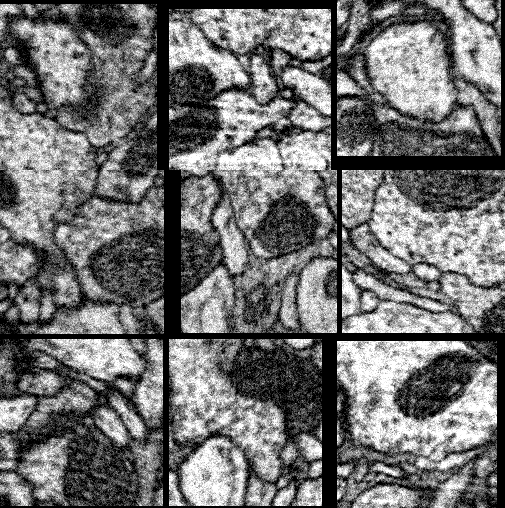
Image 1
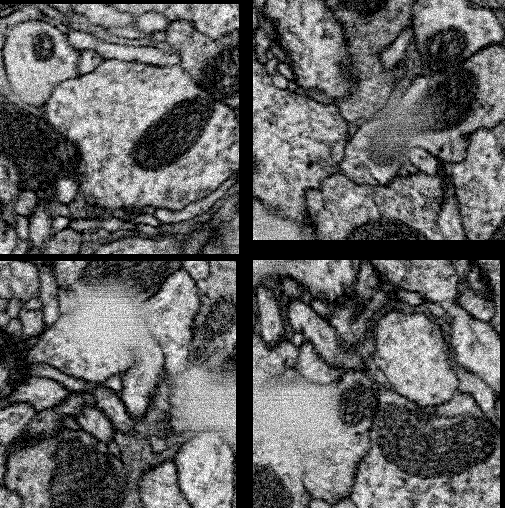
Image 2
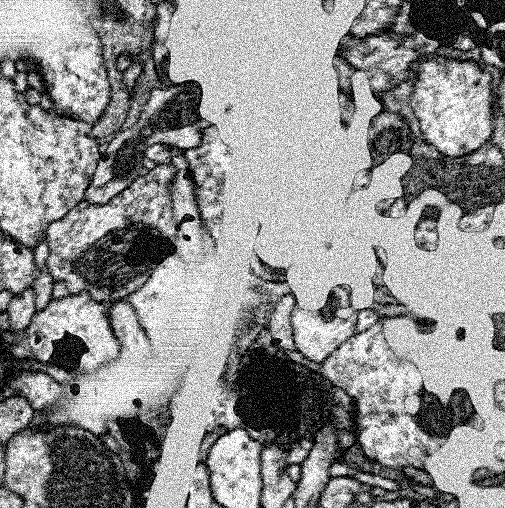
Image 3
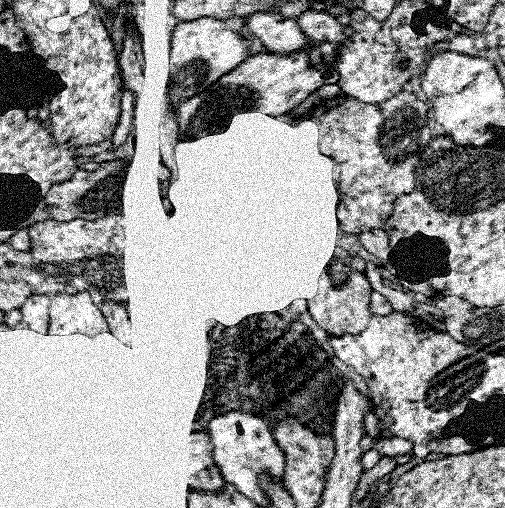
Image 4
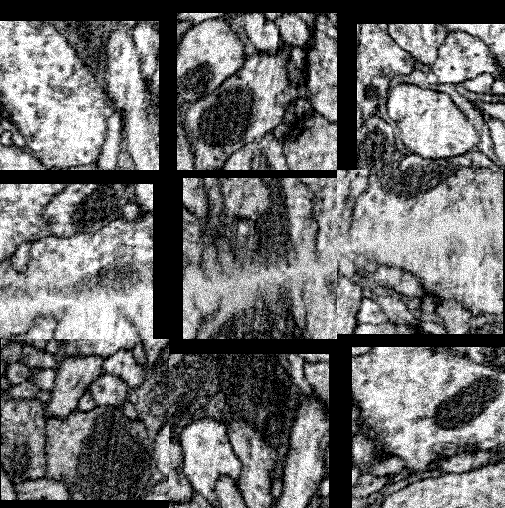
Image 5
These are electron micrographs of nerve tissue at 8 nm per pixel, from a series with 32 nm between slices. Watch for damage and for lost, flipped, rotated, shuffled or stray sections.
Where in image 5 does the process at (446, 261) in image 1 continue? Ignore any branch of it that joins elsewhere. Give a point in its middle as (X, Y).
(441, 207)

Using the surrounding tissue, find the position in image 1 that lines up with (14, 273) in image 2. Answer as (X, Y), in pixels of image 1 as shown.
(14, 258)

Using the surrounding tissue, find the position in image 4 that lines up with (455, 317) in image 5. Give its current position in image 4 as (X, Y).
(453, 311)

